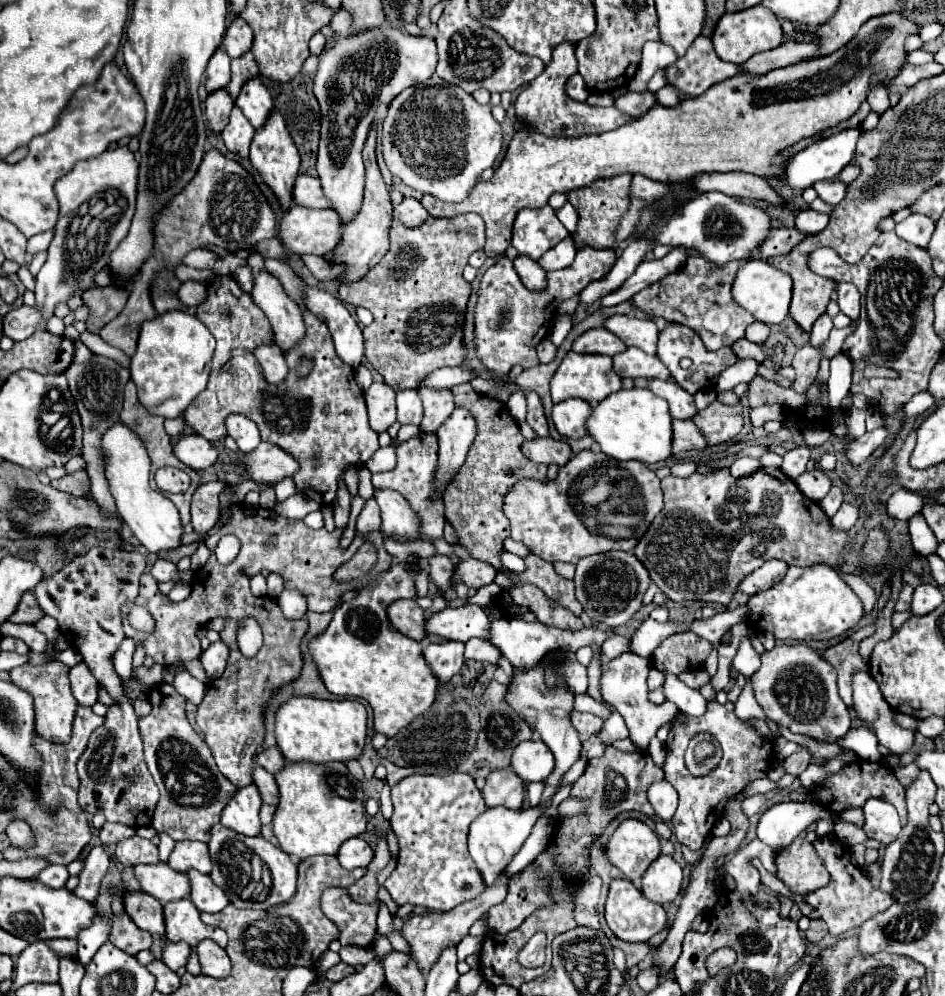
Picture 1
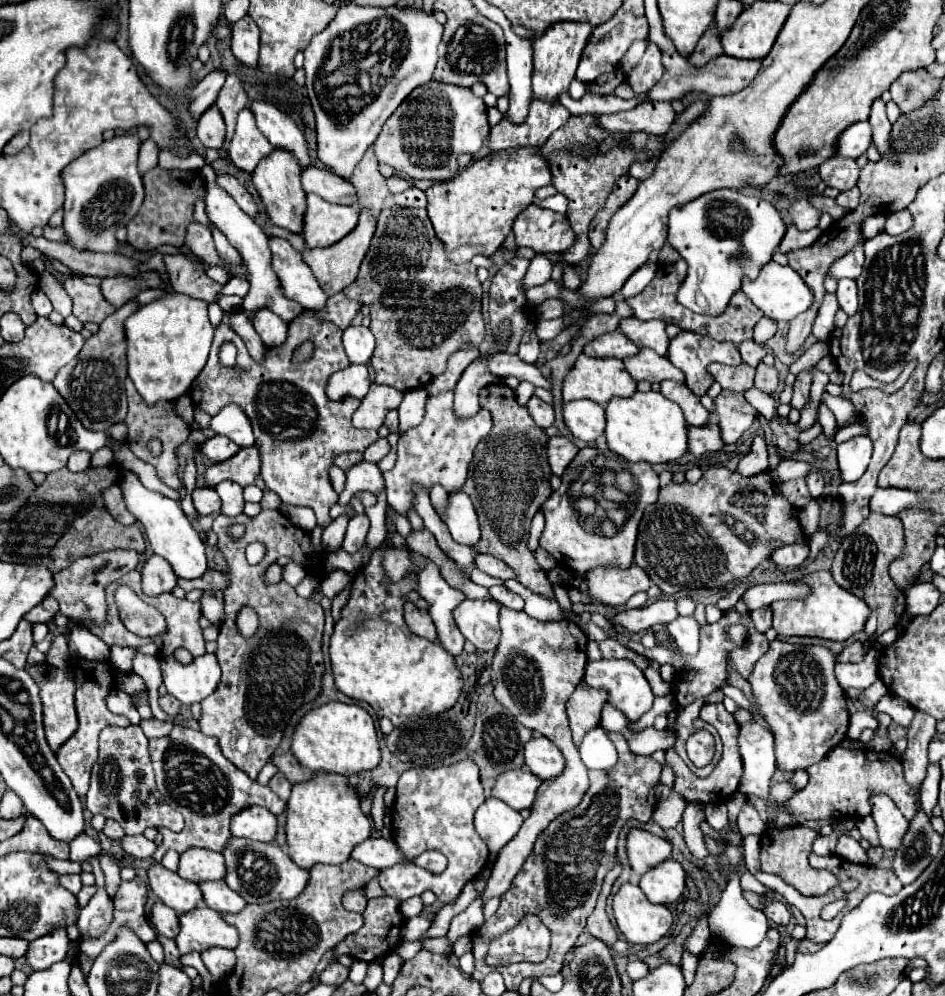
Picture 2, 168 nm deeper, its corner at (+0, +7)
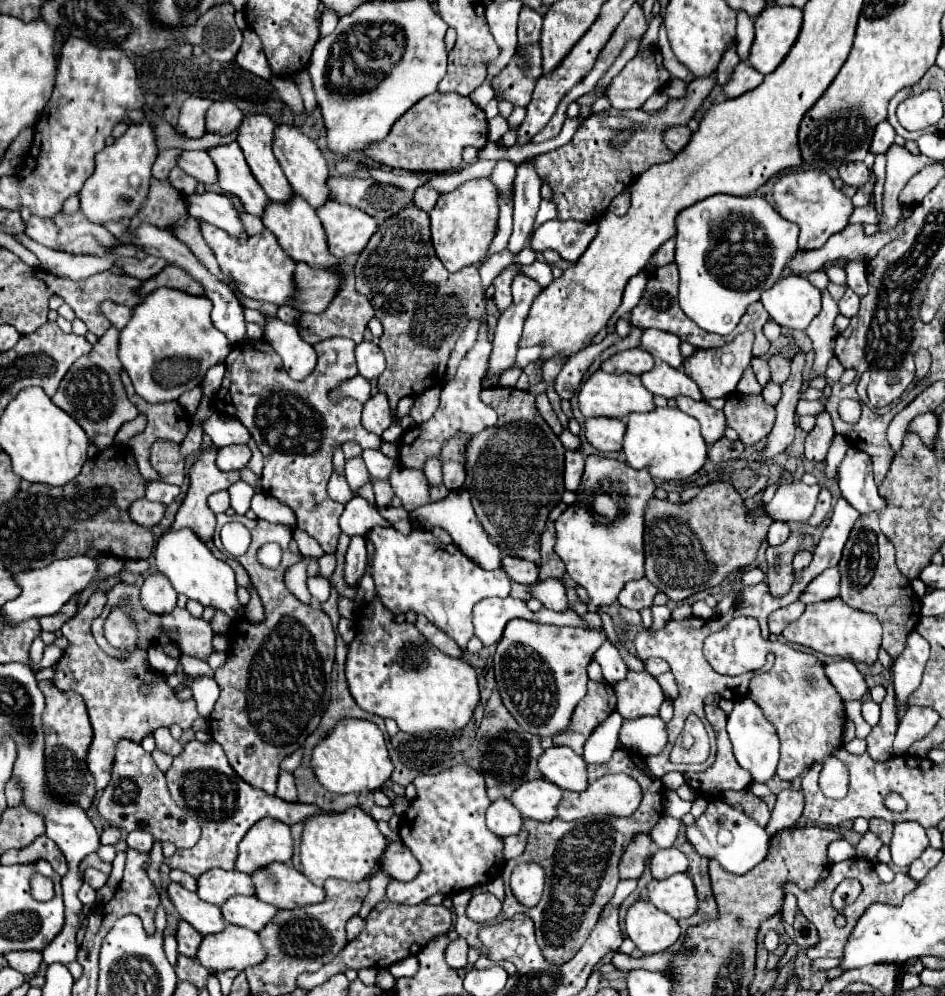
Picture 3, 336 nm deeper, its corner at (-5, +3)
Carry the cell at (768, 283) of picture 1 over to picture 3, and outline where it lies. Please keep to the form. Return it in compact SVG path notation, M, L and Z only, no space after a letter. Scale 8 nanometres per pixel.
M789 275L765 291L761 303L771 319L781 327L805 331L821 311L821 291L805 277Z

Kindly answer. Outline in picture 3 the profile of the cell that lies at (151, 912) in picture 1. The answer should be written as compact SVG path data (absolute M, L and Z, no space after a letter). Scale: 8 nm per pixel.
M185 921L179 923L177 927L177 943L179 943L179 953L183 953L185 957L195 957L195 951L199 949L199 943L201 943L201 935L191 927L187 925Z

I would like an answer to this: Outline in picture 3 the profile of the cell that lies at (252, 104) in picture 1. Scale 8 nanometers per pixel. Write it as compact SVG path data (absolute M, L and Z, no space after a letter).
M279 125L275 131L275 141L273 141L273 153L289 181L289 185L293 187L293 191L303 197L311 207L319 209L323 207L323 203L327 203L331 199L331 191L327 187L327 179L329 179L329 167L325 157L321 155L319 147L315 145L315 141L311 141L307 135L303 135L297 127L289 127L289 125Z

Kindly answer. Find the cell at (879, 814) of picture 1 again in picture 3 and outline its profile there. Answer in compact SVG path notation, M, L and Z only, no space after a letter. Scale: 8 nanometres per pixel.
M905 821L895 825L893 841L889 847L891 847L893 863L899 867L909 867L929 847L929 839L919 823Z

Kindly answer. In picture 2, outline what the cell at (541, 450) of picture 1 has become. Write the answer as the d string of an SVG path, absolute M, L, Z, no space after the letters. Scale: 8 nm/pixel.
M550 437L548 439L548 445L546 445L546 453L548 453L548 463L550 463L550 469L554 475L562 475L562 471L568 467L568 463L576 457L578 453L578 447L566 439L566 437Z

